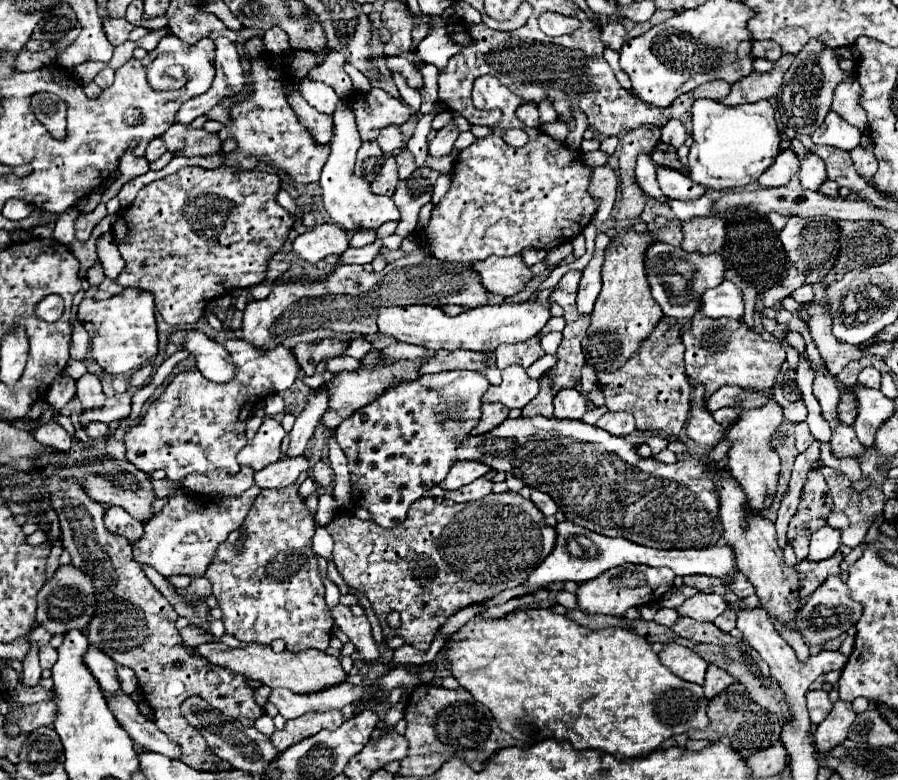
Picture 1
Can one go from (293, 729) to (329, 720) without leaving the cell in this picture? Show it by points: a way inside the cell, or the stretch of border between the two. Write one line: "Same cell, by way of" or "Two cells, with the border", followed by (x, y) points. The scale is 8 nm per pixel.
Same cell, by way of (311, 725)

